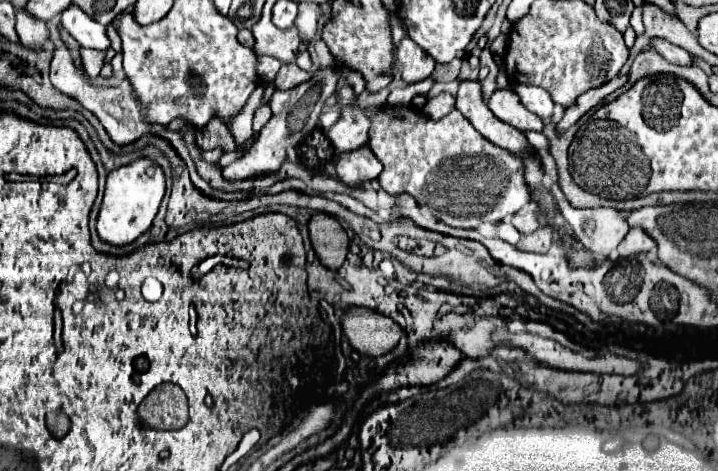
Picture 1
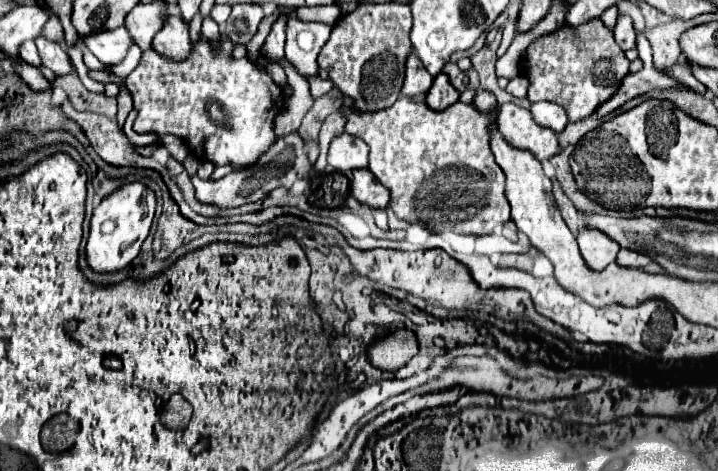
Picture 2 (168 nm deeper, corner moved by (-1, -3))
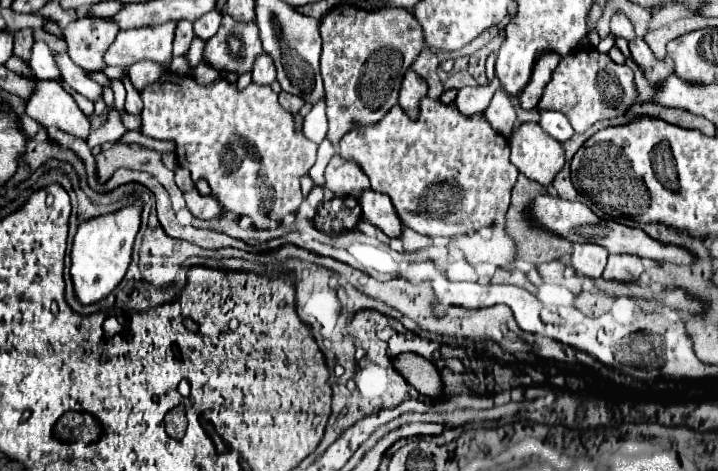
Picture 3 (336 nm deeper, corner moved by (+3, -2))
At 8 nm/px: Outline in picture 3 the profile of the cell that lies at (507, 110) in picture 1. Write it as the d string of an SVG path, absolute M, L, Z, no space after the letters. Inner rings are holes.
M518 123L506 137L512 149L510 161L518 167L520 173L524 173L530 179L536 179L542 185L550 185L554 175L564 167L564 149L560 141L554 141L548 133L542 131L538 123Z

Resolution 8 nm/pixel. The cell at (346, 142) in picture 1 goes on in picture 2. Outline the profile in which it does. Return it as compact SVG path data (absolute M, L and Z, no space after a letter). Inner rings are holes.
M340 134L334 144L330 144L328 165L334 172L340 172L350 178L350 172L368 166L368 146L360 138Z

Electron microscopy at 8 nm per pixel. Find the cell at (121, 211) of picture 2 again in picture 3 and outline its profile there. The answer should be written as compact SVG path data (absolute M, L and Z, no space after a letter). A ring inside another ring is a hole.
M136 197L130 205L118 209L114 213L92 217L92 219L80 223L78 233L74 237L74 245L72 245L70 273L72 273L76 297L84 305L90 305L90 303L106 297L126 275L128 265L132 261L134 239L140 229L142 205L144 205L144 201L140 197Z

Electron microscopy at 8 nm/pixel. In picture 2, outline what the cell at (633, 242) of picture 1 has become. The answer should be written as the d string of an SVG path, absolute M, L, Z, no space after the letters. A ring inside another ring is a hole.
M620 250L616 256L618 266L628 266L628 268L644 268L650 258L646 254L638 254L634 250Z

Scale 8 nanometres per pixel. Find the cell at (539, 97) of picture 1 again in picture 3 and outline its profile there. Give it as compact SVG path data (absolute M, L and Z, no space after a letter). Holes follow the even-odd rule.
M542 109L540 111L540 127L548 135L552 135L556 141L560 141L560 143L568 141L574 135L572 125L568 123L566 115L560 113L560 111L546 111L546 109Z

